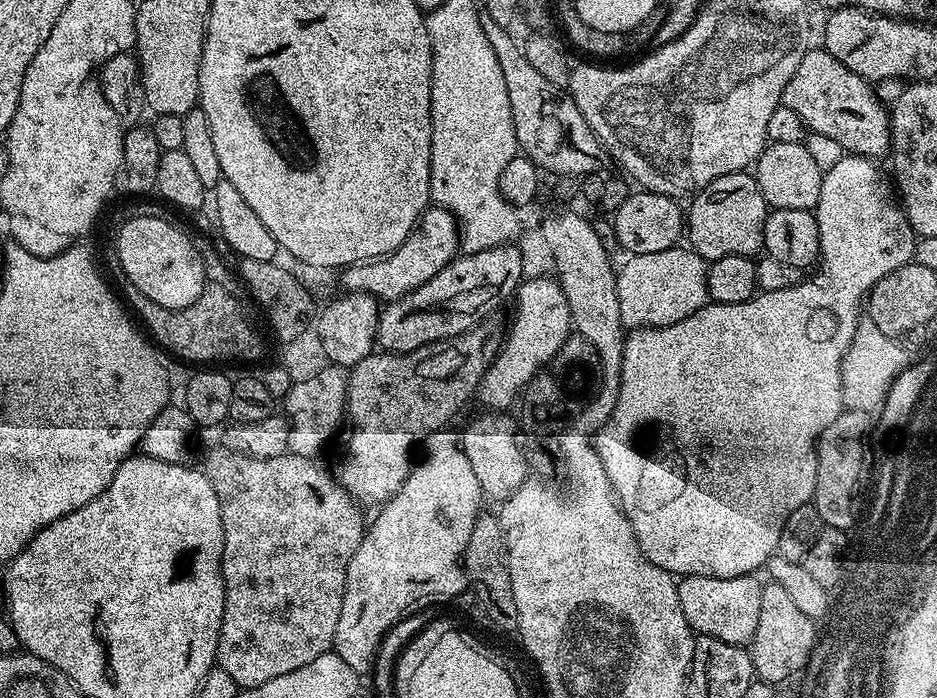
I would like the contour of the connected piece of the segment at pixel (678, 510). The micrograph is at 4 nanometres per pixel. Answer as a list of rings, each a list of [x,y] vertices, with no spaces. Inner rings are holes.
[[[846,154],[824,173],[822,194],[818,194],[814,209],[820,235],[820,259],[809,280],[808,277],[801,279],[800,283],[788,286],[786,290],[757,291],[746,302],[709,302],[690,314],[690,318],[682,318],[682,322],[661,328],[637,328],[627,333],[622,354],[618,402],[608,421],[595,433],[594,443],[598,458],[606,470],[606,478],[610,480],[616,503],[626,514],[630,526],[634,526],[638,546],[642,546],[644,556],[654,562],[654,566],[672,573],[673,577],[734,578],[759,573],[759,568],[761,571],[768,559],[777,555],[778,538],[782,534],[786,518],[790,518],[790,514],[794,514],[798,506],[809,503],[816,495],[816,445],[820,435],[845,411],[842,362],[850,350],[850,342],[854,342],[856,337],[868,293],[879,280],[886,278],[886,274],[898,270],[903,264],[913,263],[916,255],[916,232],[910,226],[899,199],[894,195],[889,177],[884,177],[876,164],[879,163],[875,159]]]

